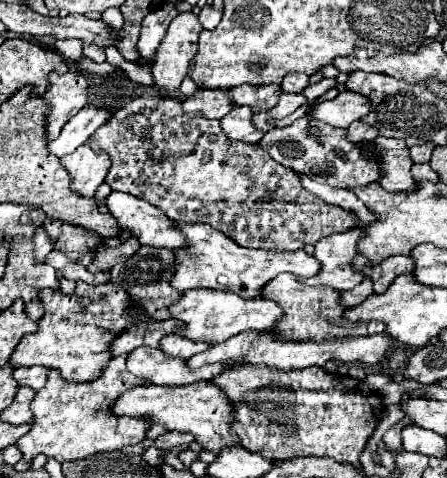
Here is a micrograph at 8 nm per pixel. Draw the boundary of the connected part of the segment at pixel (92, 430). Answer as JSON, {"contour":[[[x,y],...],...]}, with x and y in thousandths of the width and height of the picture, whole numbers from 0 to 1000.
{"contour":[[[284,745],[248,749],[239,778],[230,778],[230,787],[221,795],[208,795],[204,803],[159,803],[141,795],[128,774],[114,774],[101,812],[92,812],[69,841],[69,858],[78,866],[74,895],[38,925],[43,941],[51,946],[51,962],[74,962],[83,950],[101,950],[105,958],[154,967],[195,958],[217,946],[271,941],[275,933],[320,925],[329,916],[329,900],[338,895],[338,883],[329,874],[248,866],[248,849],[275,820],[329,803],[329,795],[311,795],[306,787],[293,787],[293,778],[284,778],[280,753]]]}

